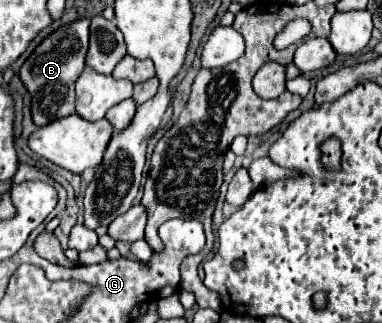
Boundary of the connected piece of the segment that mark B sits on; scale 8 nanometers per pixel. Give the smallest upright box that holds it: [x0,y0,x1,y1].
[18,18,88,126]

